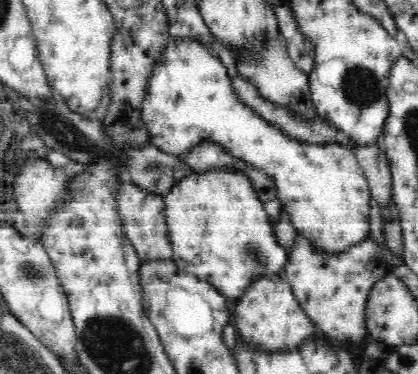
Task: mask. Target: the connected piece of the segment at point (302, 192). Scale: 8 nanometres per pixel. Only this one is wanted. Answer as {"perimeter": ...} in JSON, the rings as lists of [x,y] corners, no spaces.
{"perimeter":[[[170,36],[142,84],[140,120],[144,124],[142,128],[146,131],[148,144],[176,159],[189,156],[203,142],[216,144],[228,156],[254,167],[254,170],[270,179],[275,199],[286,212],[290,226],[294,227],[300,240],[311,245],[314,254],[340,258],[354,248],[361,247],[362,242],[370,238],[371,188],[353,147],[346,142],[341,146],[301,142],[270,124],[240,99],[234,86],[236,82],[229,75],[229,68],[212,48],[212,43],[200,42],[190,36]]]}

